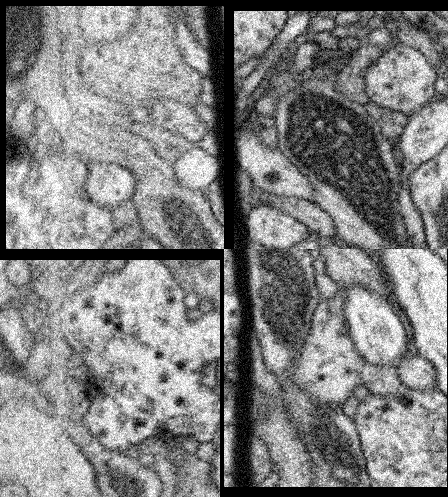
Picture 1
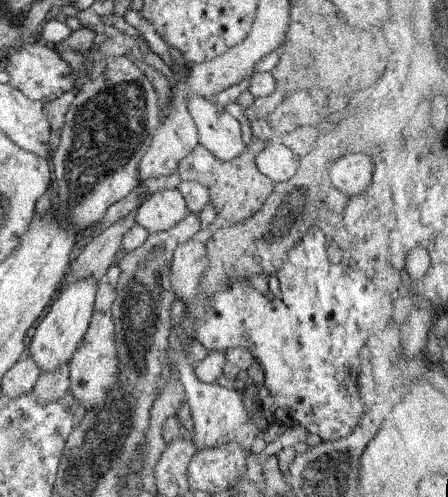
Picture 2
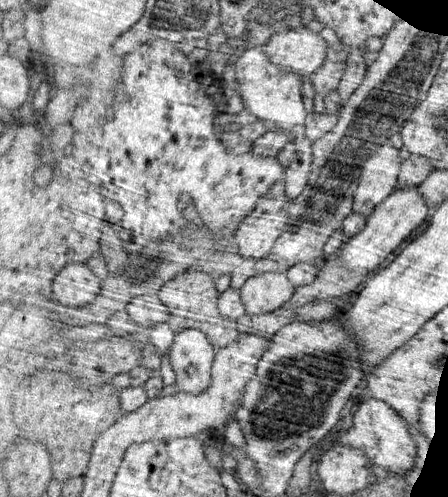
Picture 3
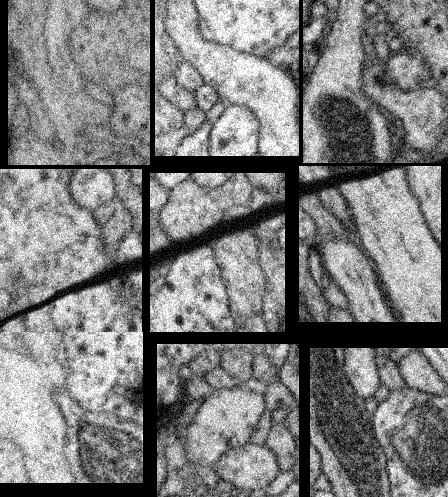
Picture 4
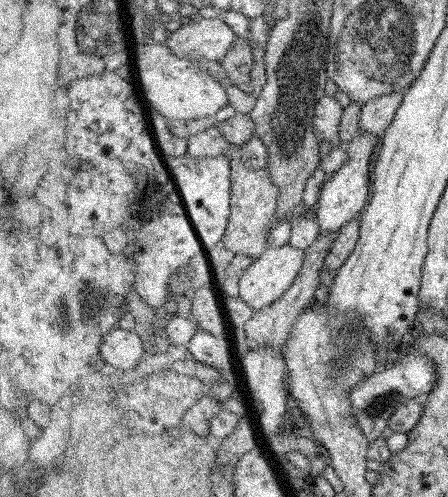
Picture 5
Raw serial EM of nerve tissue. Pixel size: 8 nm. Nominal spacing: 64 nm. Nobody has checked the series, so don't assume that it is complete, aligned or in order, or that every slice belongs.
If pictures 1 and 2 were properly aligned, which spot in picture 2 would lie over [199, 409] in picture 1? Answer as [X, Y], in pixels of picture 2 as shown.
[263, 399]

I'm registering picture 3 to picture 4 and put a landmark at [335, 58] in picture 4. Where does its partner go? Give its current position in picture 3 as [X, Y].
[263, 469]

